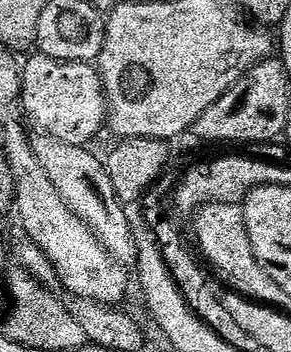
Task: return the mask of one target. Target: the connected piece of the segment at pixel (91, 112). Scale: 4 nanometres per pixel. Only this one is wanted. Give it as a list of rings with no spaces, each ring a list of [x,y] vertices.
[[[34,53],[29,56],[31,57],[27,63],[24,63],[24,66],[21,68],[22,72],[22,98],[20,100],[21,110],[26,111],[25,118],[38,126],[37,130],[39,132],[45,133],[47,135],[51,135],[52,137],[56,137],[60,141],[68,141],[68,145],[76,145],[77,147],[87,146],[91,141],[90,138],[93,137],[94,134],[97,133],[98,130],[103,130],[104,124],[108,119],[108,108],[106,106],[106,92],[102,90],[102,76],[94,63],[60,63],[58,60],[53,59],[52,57],[48,57],[47,55],[43,55],[41,53]]]

